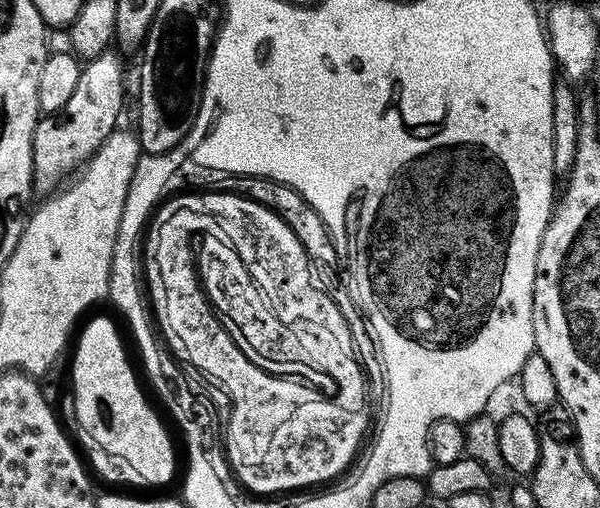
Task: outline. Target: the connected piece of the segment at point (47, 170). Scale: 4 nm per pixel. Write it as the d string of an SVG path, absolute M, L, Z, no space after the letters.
M109 49L101 56L90 59L83 66L81 76L77 76L77 89L58 114L40 117L33 132L33 168L35 169L34 189L43 196L58 191L64 185L66 174L74 175L105 144L112 130L120 125L119 113L123 110L123 62L114 49Z

